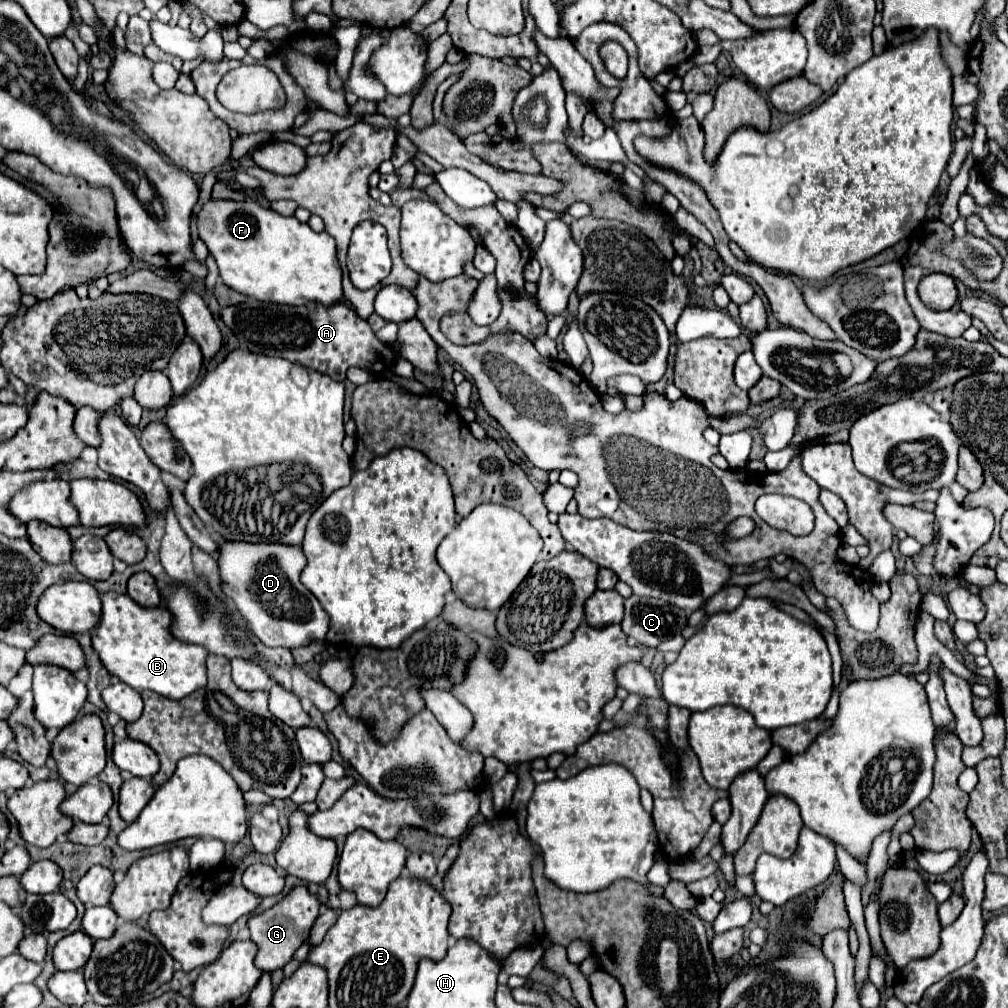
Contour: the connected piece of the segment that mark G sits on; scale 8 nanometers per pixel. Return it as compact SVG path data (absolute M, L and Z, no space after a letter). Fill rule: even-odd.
M294 886L280 902L276 902L270 910L262 914L254 914L248 918L250 928L250 940L258 946L258 954L254 958L254 964L262 972L274 972L278 968L284 968L286 962L292 960L294 952L302 946L302 942L308 938L314 920L318 918L320 902L314 894L308 892L306 886Z

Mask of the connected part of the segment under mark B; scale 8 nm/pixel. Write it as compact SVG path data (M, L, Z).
M118 592L100 594L100 600L102 616L96 632L92 634L92 648L110 674L116 674L138 692L152 690L172 700L186 698L204 686L204 658L208 652L202 646L184 644L168 634L172 616L168 616L164 606L140 608L128 594Z

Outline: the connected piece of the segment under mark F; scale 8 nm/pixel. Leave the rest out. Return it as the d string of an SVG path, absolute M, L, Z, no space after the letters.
M210 198L204 202L202 210L196 214L198 236L206 244L208 252L214 256L222 282L250 298L260 302L274 302L274 304L306 304L306 302L320 302L320 304L334 304L342 300L342 270L336 258L336 242L326 232L314 232L308 224L298 222L294 216L282 216L272 208L260 206L256 200L214 200Z

